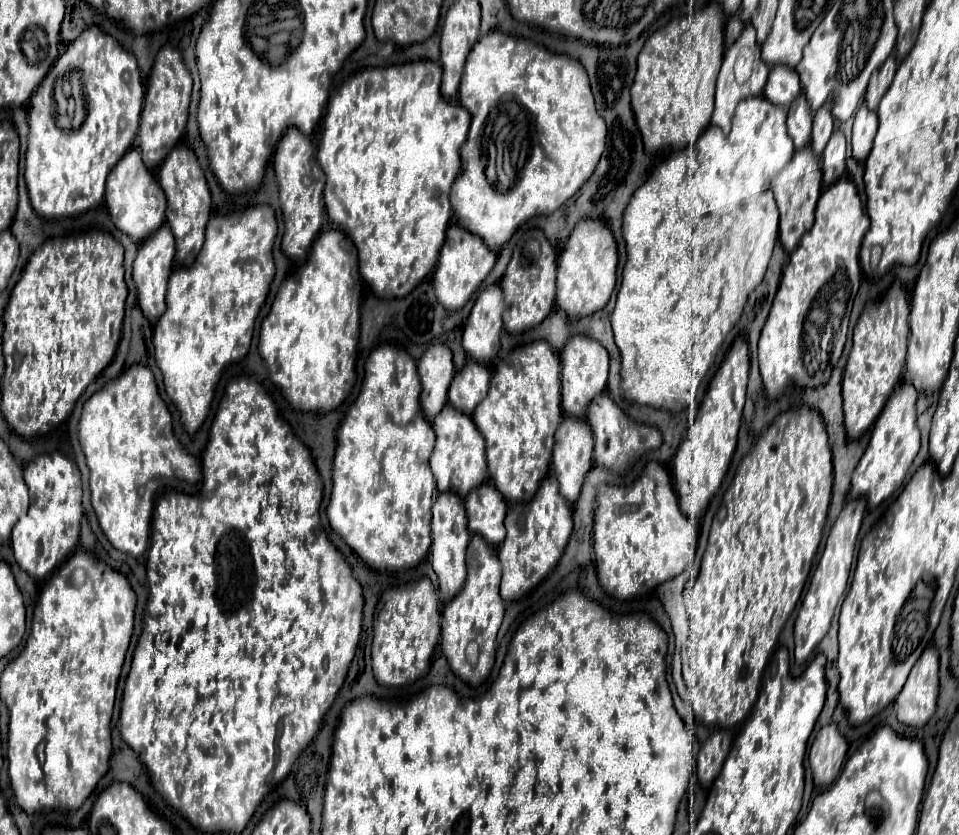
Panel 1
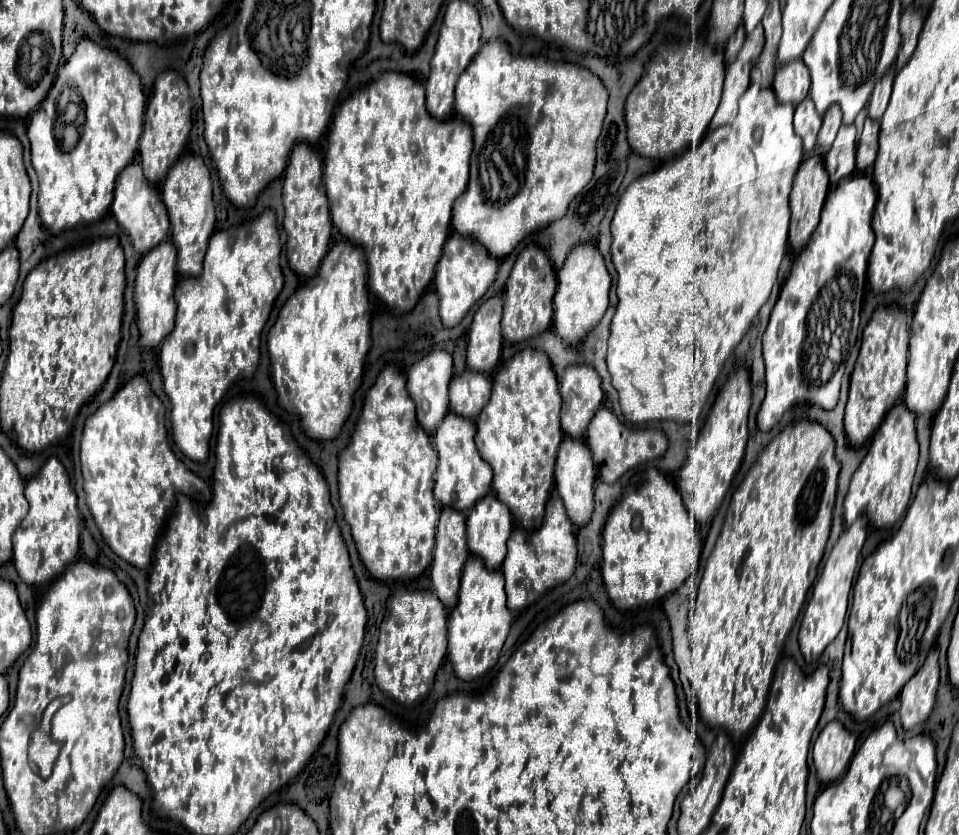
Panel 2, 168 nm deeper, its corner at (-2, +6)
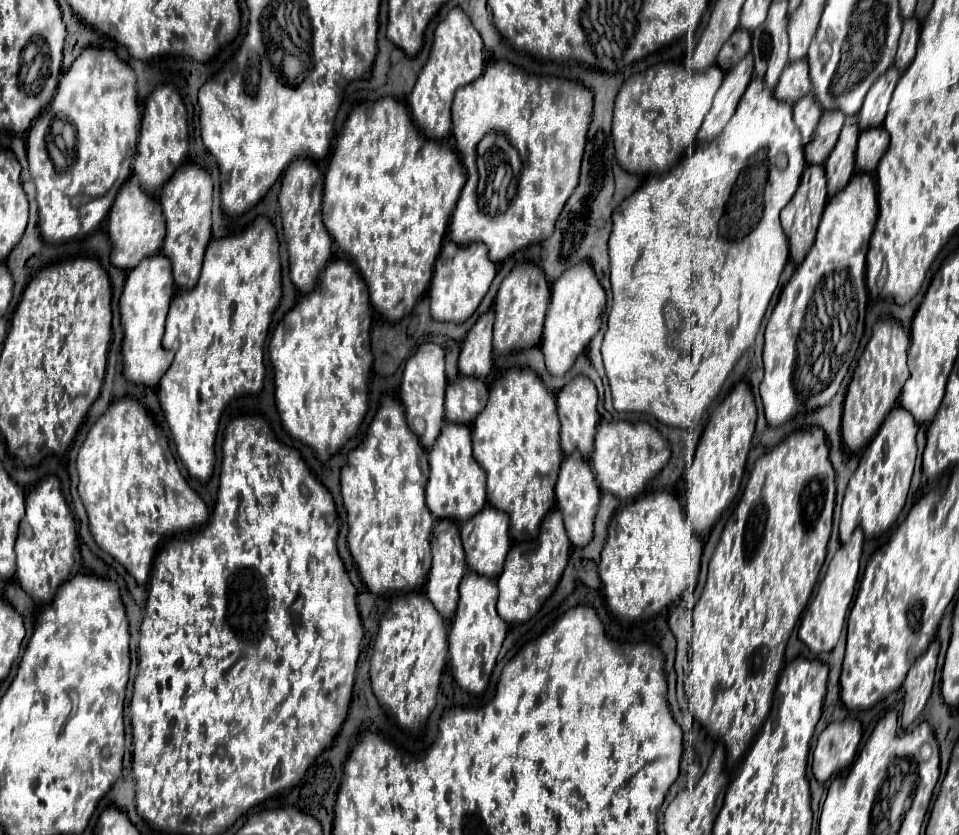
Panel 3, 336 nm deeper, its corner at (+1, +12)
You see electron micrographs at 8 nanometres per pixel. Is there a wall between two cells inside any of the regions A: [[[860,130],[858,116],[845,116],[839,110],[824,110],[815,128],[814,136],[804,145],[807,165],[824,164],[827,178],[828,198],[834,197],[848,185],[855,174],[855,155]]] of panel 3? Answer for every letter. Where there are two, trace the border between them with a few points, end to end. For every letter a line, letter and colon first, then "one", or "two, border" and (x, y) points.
A: two, border (846, 116), (837, 140), (824, 163)

